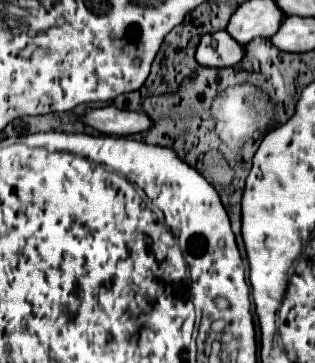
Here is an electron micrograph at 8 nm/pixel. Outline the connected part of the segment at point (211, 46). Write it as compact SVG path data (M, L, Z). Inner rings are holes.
M229 32L205 34L197 48L197 62L201 66L225 68L241 62L243 56L245 56L245 46L237 44L237 40L229 36Z

